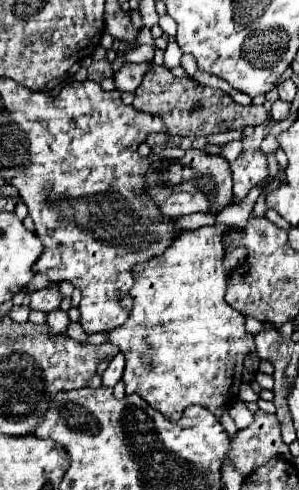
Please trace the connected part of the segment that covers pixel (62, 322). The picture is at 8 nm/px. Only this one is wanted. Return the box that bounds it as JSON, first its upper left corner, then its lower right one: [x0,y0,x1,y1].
[47,310,69,336]

